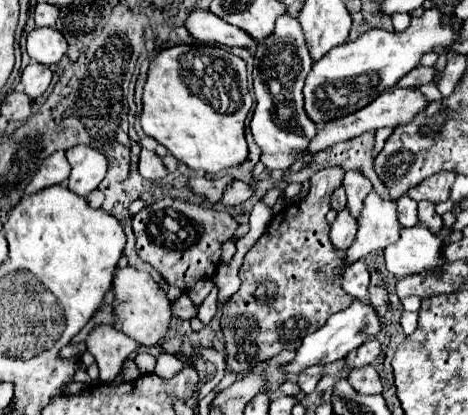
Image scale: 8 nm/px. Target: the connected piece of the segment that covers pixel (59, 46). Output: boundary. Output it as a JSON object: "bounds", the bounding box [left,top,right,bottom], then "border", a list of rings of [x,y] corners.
{"bounds":[26,27,68,65],"border":[[[36,27],[26,35],[26,51],[30,59],[42,65],[54,65],[68,51],[68,43],[52,27]]]}

